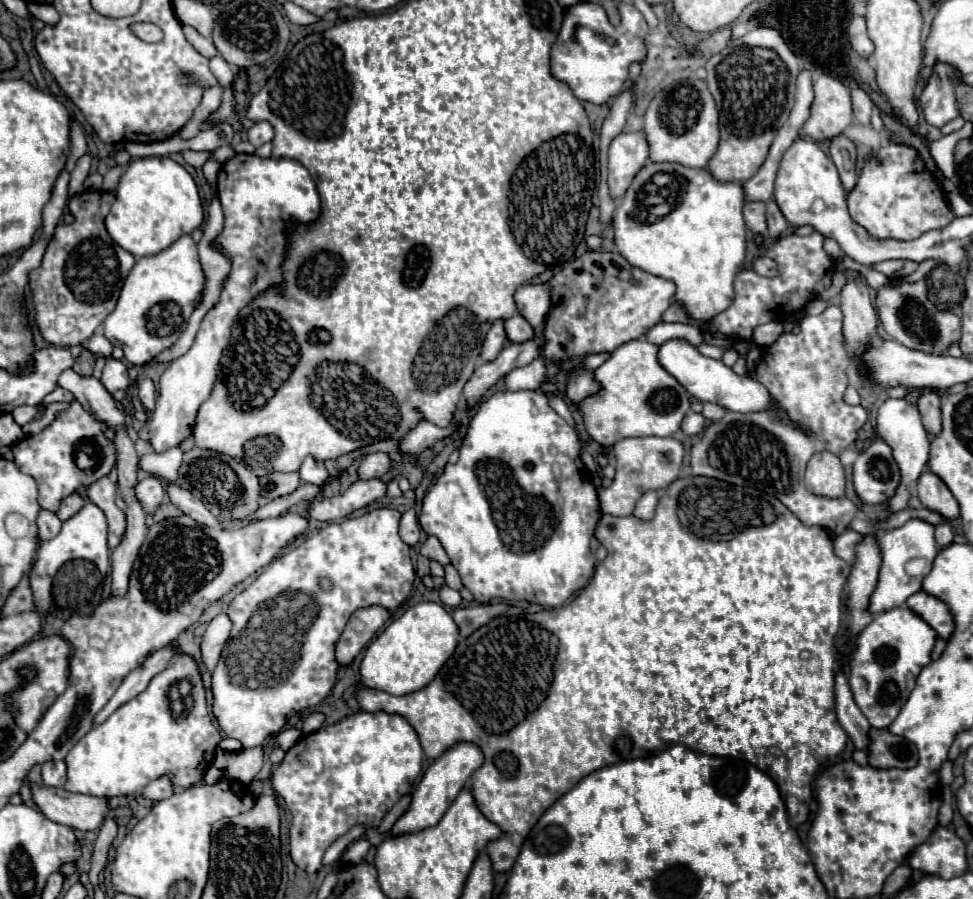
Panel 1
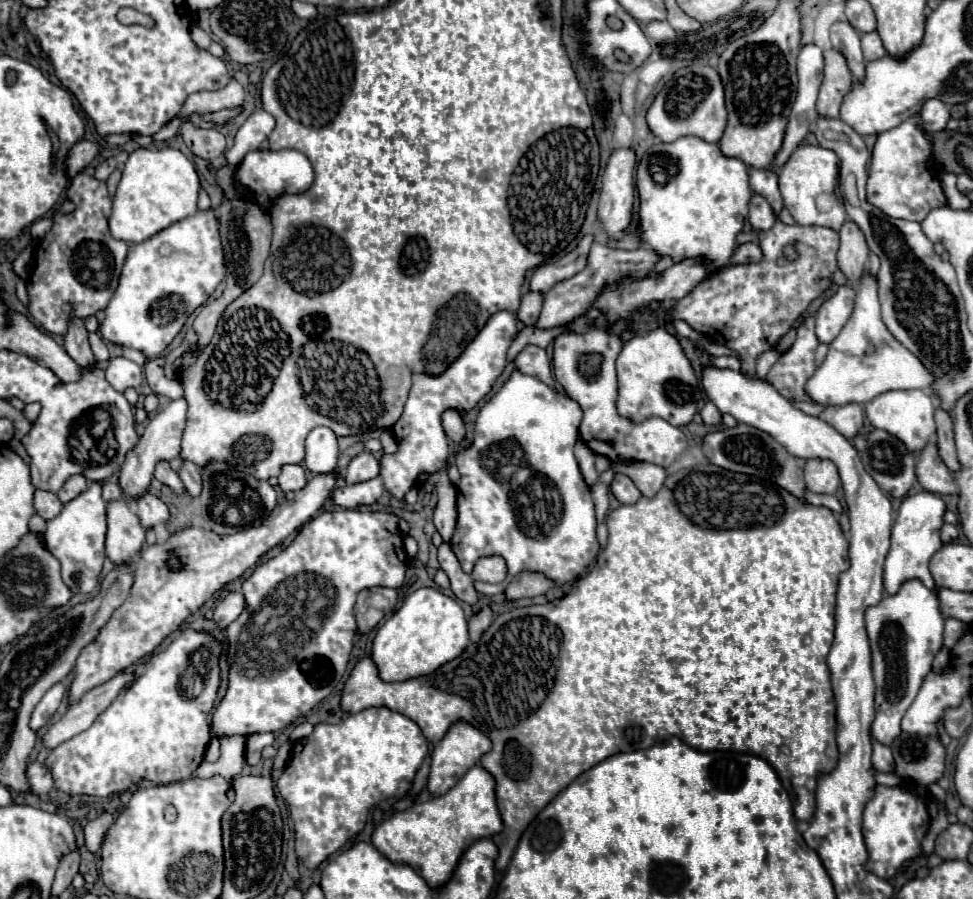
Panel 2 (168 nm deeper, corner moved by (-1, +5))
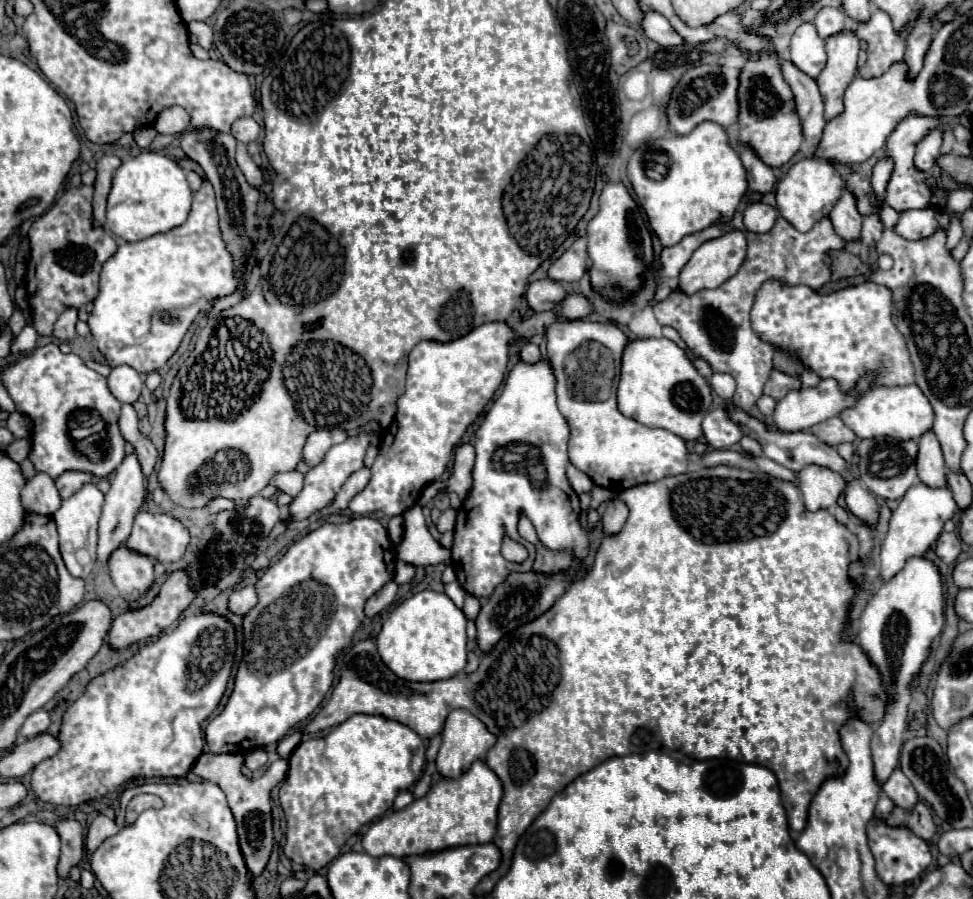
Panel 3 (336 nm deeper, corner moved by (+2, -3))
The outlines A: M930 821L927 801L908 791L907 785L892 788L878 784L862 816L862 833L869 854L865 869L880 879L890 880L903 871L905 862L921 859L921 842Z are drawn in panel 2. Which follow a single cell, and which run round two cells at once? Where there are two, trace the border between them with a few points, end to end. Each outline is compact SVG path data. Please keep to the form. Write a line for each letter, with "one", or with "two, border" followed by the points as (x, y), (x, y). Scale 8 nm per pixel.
A: one

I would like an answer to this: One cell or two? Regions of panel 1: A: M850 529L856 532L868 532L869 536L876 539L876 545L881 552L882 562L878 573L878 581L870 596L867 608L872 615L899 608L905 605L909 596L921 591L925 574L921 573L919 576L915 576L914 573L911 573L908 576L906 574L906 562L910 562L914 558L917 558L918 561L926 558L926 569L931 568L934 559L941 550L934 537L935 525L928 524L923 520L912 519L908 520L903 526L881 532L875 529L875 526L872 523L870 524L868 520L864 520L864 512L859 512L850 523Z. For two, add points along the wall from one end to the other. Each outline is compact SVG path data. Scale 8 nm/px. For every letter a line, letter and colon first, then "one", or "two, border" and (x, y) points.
A: one

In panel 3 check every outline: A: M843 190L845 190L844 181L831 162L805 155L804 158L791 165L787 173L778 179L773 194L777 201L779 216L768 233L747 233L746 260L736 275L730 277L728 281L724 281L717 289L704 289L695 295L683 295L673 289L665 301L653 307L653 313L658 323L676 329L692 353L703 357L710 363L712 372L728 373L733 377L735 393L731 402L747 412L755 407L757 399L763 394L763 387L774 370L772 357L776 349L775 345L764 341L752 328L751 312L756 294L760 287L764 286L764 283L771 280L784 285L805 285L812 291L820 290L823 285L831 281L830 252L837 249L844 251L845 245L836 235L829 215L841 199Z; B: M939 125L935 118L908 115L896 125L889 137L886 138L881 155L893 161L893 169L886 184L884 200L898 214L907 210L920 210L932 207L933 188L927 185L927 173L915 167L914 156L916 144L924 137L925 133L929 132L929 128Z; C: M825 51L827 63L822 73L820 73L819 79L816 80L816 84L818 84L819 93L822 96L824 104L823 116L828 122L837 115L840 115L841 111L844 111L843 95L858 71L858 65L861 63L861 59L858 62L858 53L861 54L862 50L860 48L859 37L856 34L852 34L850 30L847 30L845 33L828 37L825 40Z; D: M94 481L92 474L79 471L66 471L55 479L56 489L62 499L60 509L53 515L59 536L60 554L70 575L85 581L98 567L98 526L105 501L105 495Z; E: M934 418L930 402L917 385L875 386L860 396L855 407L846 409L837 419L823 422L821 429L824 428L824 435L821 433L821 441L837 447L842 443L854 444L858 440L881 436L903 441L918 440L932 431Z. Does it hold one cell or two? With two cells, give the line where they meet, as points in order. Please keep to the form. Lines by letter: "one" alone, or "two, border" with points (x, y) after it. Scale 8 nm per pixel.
A: two, border (779, 216), (783, 216), (801, 232), (807, 231), (822, 218), (828, 218)
B: one
C: one
D: two, border (93, 482), (87, 482), (62, 500)
E: two, border (839, 418), (851, 429), (858, 439)

